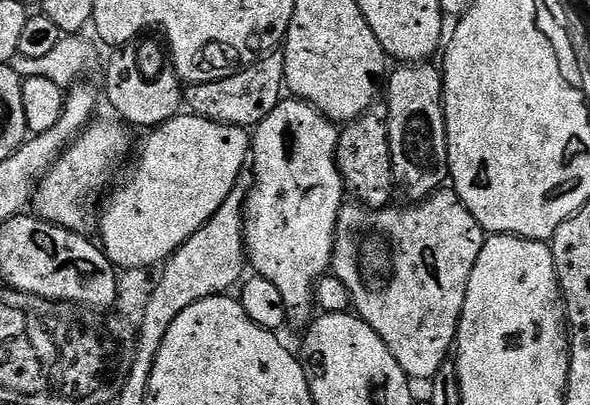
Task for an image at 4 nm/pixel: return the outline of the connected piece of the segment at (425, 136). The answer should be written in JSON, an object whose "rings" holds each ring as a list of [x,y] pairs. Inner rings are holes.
{"rings":[[[429,61],[397,65],[387,79],[387,122],[393,185],[410,204],[420,203],[433,192],[442,190],[449,179],[442,68],[433,65]]]}

